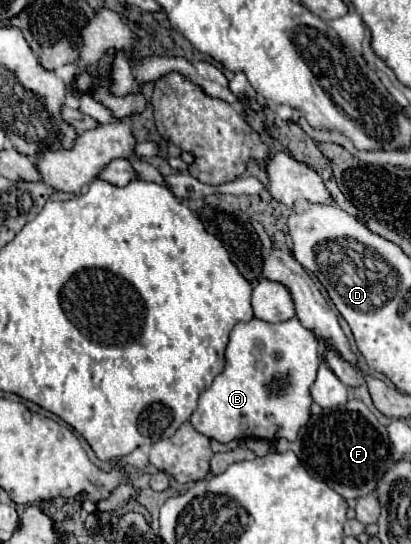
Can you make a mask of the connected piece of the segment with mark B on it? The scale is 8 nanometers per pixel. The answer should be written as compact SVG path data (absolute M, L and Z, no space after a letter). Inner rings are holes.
M253 317L251 321L241 321L233 327L225 359L225 371L219 373L213 379L213 385L199 397L199 405L191 415L193 429L219 443L231 443L241 437L257 437L265 441L285 437L295 441L299 429L311 417L313 399L309 389L317 379L317 369L321 365L315 333L305 329L297 317L281 323L269 323ZM283 395L293 399L287 423L279 423L279 419L271 415L271 401Z

